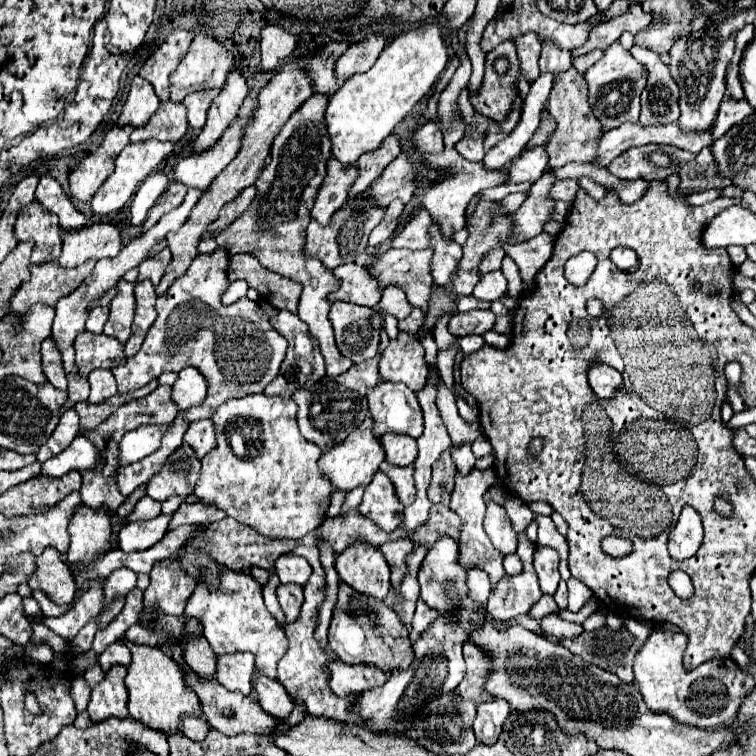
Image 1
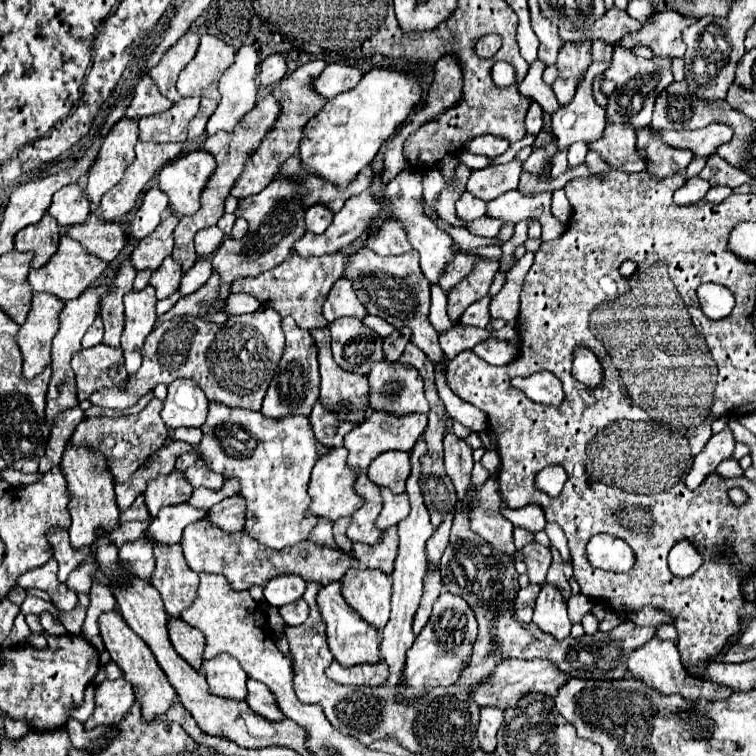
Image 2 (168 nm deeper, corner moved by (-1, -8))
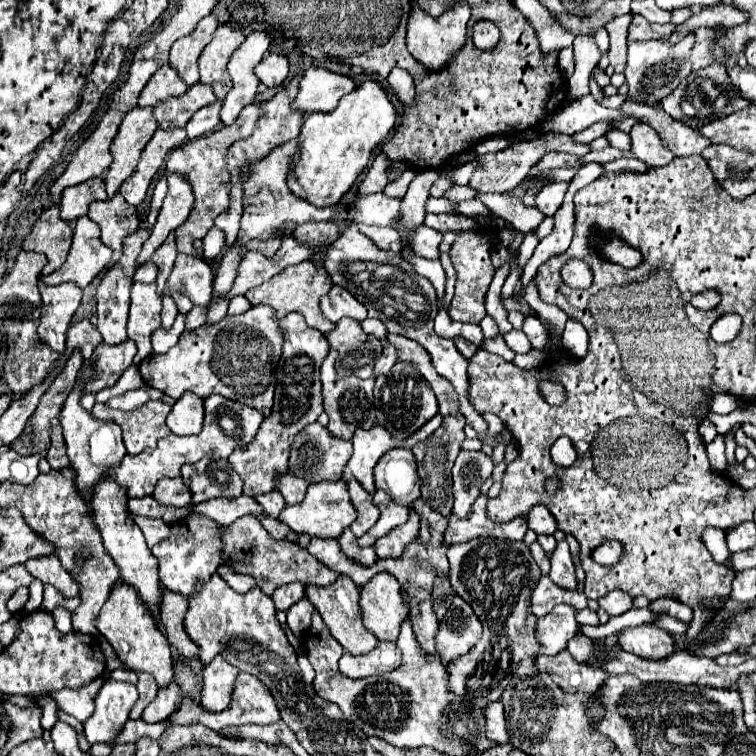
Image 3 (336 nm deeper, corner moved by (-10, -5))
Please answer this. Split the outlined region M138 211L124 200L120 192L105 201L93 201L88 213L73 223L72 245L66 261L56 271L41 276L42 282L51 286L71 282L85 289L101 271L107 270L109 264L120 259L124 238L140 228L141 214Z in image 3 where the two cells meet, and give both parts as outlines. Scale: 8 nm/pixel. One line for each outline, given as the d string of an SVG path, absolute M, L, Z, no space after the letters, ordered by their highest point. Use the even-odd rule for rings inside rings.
M120 192L105 201L93 201L88 217L96 222L101 230L101 240L110 246L113 262L120 259L124 238L140 228L140 212L128 204Z
M86 214L73 223L72 245L66 261L56 271L40 279L45 285L71 282L85 289L112 262L113 252L110 246L102 243L100 227Z

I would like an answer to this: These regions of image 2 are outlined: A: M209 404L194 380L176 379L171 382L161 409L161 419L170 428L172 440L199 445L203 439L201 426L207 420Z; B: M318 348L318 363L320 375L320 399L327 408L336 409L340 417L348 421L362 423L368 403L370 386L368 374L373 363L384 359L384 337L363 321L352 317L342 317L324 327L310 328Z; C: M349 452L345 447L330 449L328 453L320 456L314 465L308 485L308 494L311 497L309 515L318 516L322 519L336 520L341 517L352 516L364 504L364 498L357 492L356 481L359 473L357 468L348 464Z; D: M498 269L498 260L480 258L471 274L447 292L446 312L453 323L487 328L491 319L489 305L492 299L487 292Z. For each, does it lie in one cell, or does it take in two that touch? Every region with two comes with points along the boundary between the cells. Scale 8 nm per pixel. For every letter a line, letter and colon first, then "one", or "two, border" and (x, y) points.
A: two, border (200, 427), (179, 426), (171, 431)
B: two, border (327, 324), (330, 334), (332, 359), (345, 370), (367, 375)
C: one
D: two, border (486, 295), (473, 301), (461, 313), (459, 321)

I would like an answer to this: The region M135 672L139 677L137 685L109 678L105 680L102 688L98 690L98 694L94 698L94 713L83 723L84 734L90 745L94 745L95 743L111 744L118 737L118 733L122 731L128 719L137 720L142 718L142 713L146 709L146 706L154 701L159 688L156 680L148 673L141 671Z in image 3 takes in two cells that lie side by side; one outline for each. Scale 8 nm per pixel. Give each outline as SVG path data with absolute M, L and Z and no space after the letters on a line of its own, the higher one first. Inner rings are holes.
M141 671L135 672L139 677L137 684L139 697L138 701L136 701L135 705L133 705L132 709L130 710L129 718L132 720L142 718L144 709L146 709L146 706L149 705L149 703L154 701L159 688L153 676Z
M111 678L105 680L94 698L94 713L83 723L88 743L111 744L128 721L138 697L137 685Z

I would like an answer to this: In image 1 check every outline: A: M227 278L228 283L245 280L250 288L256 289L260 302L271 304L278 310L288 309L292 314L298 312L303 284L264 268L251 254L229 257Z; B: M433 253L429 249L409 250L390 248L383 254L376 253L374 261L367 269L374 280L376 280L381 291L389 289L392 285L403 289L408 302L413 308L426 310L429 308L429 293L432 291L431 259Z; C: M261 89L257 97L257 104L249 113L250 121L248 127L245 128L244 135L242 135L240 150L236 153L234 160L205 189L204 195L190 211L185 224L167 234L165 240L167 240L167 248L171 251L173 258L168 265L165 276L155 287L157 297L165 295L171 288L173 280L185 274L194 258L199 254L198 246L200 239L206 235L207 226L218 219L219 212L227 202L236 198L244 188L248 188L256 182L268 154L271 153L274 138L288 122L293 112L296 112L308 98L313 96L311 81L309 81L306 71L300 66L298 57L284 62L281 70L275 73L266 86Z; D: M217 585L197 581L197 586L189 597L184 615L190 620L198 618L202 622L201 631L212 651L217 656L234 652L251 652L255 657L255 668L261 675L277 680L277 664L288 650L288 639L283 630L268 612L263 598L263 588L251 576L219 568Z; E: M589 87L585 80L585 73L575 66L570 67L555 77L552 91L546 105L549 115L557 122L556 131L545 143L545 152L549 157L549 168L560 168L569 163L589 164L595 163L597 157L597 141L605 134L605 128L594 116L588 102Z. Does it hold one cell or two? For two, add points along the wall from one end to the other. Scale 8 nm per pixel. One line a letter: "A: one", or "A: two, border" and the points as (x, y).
A: one
B: one
C: one
D: one
E: one

